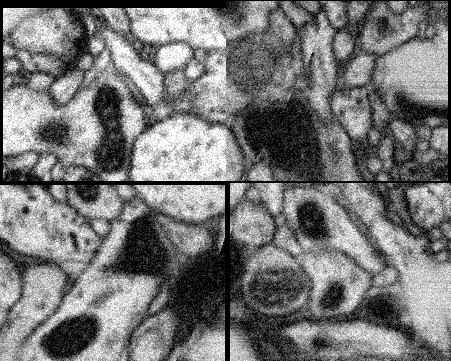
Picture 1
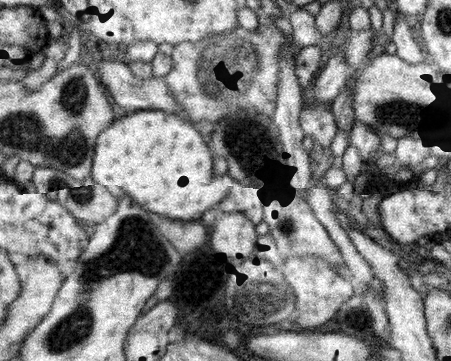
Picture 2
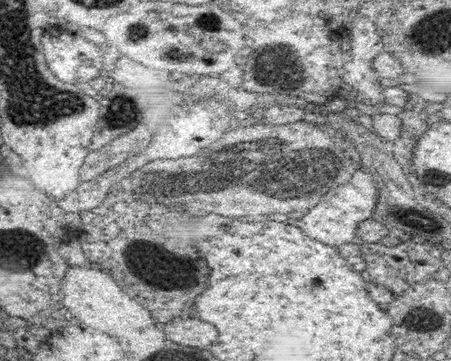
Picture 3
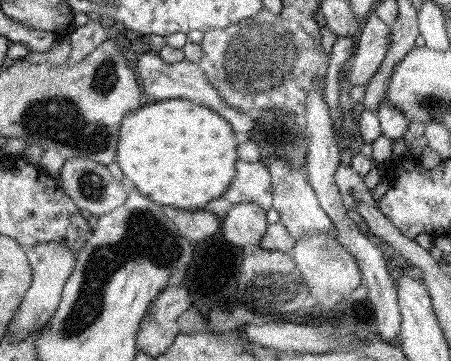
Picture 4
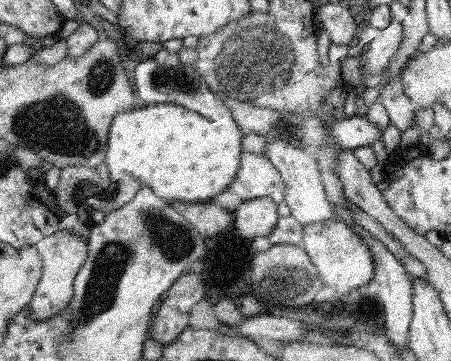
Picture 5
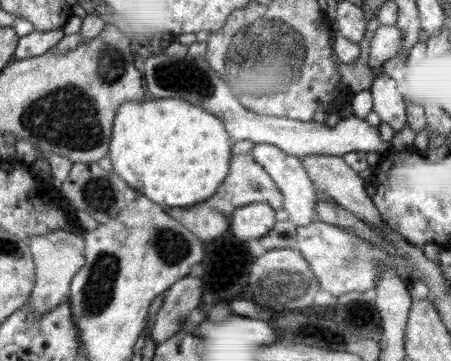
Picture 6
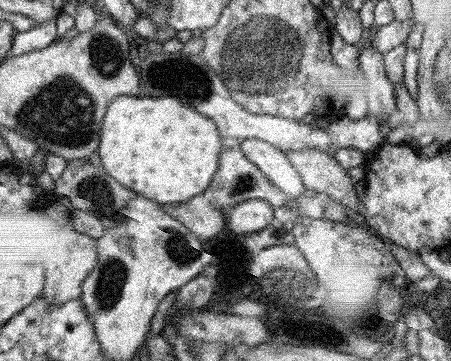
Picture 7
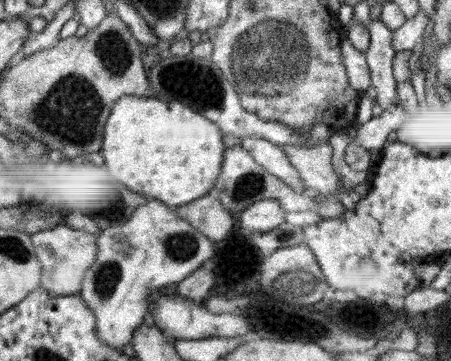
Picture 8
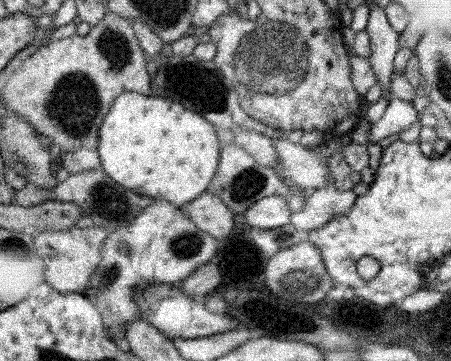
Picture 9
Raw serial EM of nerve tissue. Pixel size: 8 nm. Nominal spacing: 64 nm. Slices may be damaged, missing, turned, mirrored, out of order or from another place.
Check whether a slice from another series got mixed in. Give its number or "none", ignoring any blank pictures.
3

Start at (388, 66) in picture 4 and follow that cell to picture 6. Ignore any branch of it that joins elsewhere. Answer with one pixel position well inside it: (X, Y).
(408, 17)

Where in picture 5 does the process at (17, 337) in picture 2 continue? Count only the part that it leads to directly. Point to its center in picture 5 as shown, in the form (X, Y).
(62, 253)

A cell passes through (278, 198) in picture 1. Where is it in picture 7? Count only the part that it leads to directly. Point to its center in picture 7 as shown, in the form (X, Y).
(238, 179)

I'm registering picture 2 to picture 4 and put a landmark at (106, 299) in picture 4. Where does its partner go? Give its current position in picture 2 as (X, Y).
(99, 309)

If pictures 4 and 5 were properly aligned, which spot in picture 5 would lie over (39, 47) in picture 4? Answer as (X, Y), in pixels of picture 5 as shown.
(32, 53)

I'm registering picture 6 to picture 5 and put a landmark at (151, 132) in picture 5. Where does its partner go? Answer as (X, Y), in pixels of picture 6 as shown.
(158, 126)

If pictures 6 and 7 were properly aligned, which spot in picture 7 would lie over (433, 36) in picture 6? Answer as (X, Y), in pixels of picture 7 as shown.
(426, 34)

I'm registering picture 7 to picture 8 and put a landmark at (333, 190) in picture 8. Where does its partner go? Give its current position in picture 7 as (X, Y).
(326, 188)

